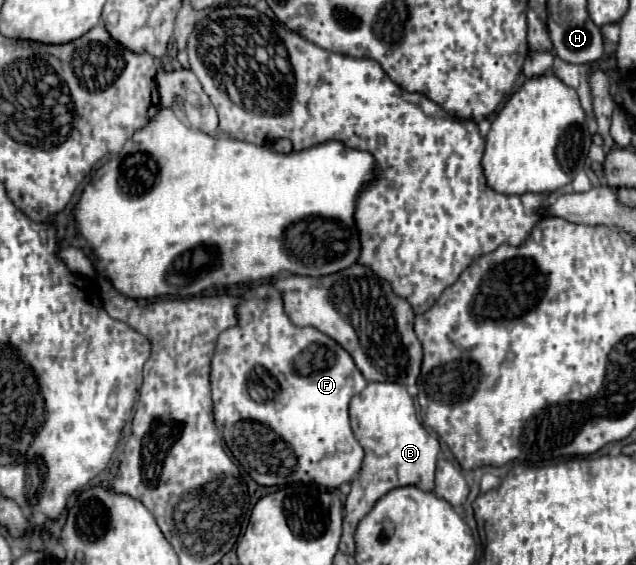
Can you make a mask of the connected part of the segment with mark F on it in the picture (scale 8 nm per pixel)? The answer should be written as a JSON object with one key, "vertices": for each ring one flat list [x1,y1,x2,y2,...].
{"vertices":[[262,283,258,287,252,287,250,291,246,291,240,297,240,303,238,303,238,323,234,327,226,329,224,333,220,333,220,337,218,337,216,353,214,353,212,369,210,369,210,385,212,385,212,401,214,401,216,425,220,427,230,453,236,457,236,461,244,467,244,471,258,485,272,487,272,485,286,485,286,483,292,483,292,481,294,483,302,481,302,483,318,483,318,485,324,485,328,489,338,489,340,485,350,483,358,475,362,459,364,459,364,449,360,447,360,443,356,441,356,437,354,437,354,433,350,429,348,405,350,405,350,399,354,395,358,395,358,391,362,391,366,387,366,379,358,371,358,367,356,367,354,359,350,357,350,353,342,345,338,345,332,337,320,333,314,327,296,327,288,319,288,315,284,311,284,301,282,301,280,293,274,289,274,285]]}

